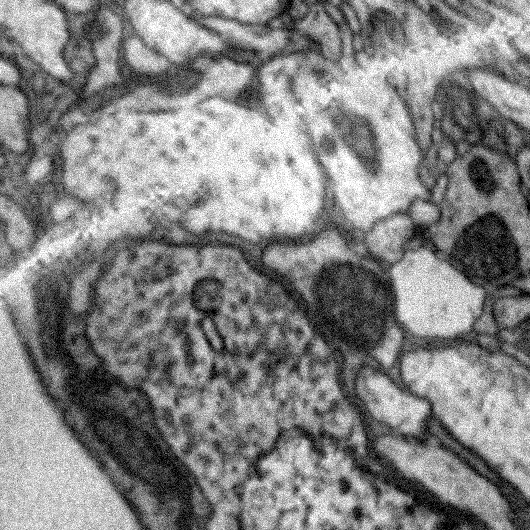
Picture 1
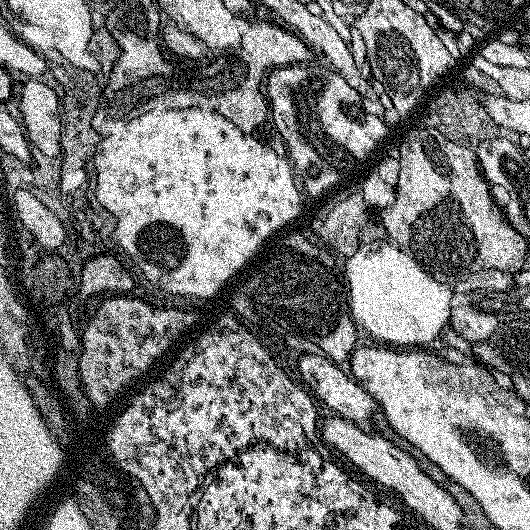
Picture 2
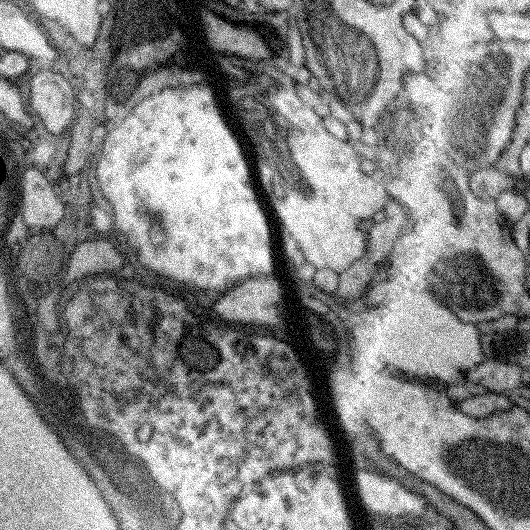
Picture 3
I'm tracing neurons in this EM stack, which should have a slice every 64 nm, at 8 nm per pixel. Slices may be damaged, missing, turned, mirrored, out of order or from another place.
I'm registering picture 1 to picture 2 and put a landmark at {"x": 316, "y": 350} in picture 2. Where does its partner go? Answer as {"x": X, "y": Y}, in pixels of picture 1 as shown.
{"x": 363, "y": 359}

